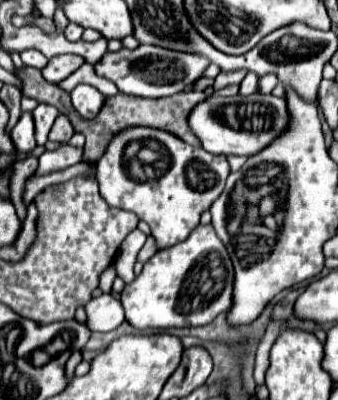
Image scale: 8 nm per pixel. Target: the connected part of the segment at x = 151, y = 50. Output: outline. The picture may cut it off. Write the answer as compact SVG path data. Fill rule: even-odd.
M140 45L138 49L122 49L118 53L106 53L96 63L96 73L110 79L122 93L138 97L166 97L190 89L206 71L210 61L204 55L186 55L182 51L170 51L154 45Z

